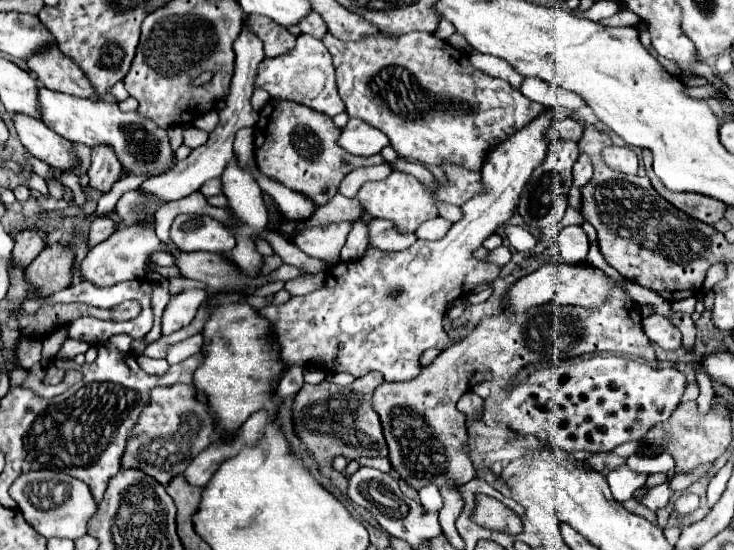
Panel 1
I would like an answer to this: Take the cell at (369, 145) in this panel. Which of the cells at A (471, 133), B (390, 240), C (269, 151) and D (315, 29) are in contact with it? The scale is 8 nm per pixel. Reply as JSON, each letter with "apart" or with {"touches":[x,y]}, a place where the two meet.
{"A":{"touches":[373,127]},"B":"apart","C":{"touches":[353,153]},"D":"apart"}

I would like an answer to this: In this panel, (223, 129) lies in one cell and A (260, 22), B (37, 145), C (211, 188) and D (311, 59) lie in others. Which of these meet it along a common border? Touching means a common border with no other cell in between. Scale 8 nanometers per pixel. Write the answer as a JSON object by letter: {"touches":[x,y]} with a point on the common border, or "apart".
{"A":{"touches":[257,37]},"B":"apart","C":{"touches":[208,180]},"D":{"touches":[256,72]}}

